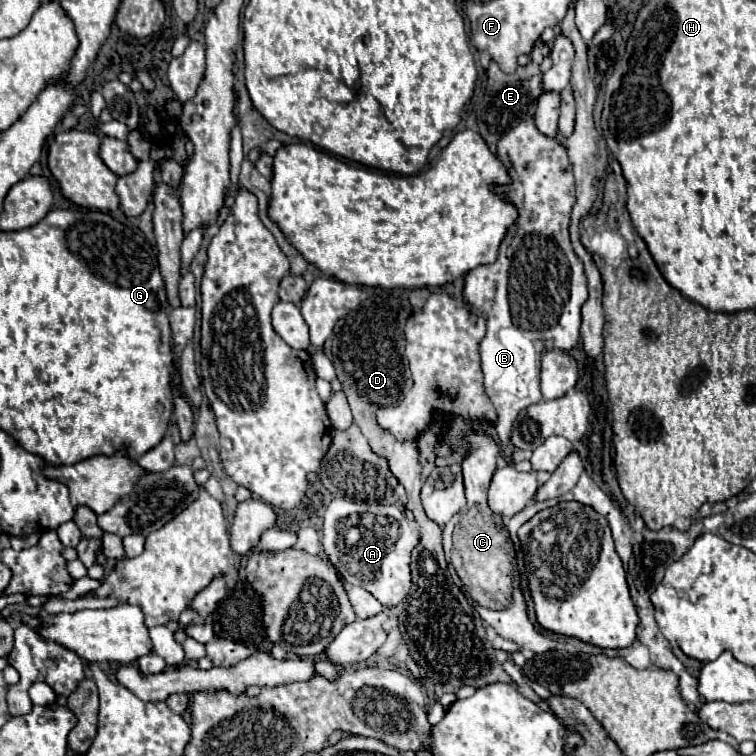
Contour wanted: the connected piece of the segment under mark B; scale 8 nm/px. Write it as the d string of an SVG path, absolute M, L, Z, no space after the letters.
M533 119L521 121L515 129L511 129L497 143L497 159L505 165L511 183L503 187L493 187L493 191L507 203L511 203L519 217L507 229L499 245L499 255L495 263L479 265L465 275L463 283L463 299L479 309L487 321L487 333L479 343L481 367L485 377L485 393L491 399L497 411L497 433L501 443L509 443L509 429L517 419L517 413L527 405L539 403L539 365L543 353L549 349L571 351L579 345L579 327L581 327L581 307L587 301L587 281L581 269L581 261L573 253L569 245L569 213L575 201L575 185L573 185L573 167L569 165L565 147L555 139L545 137Z

